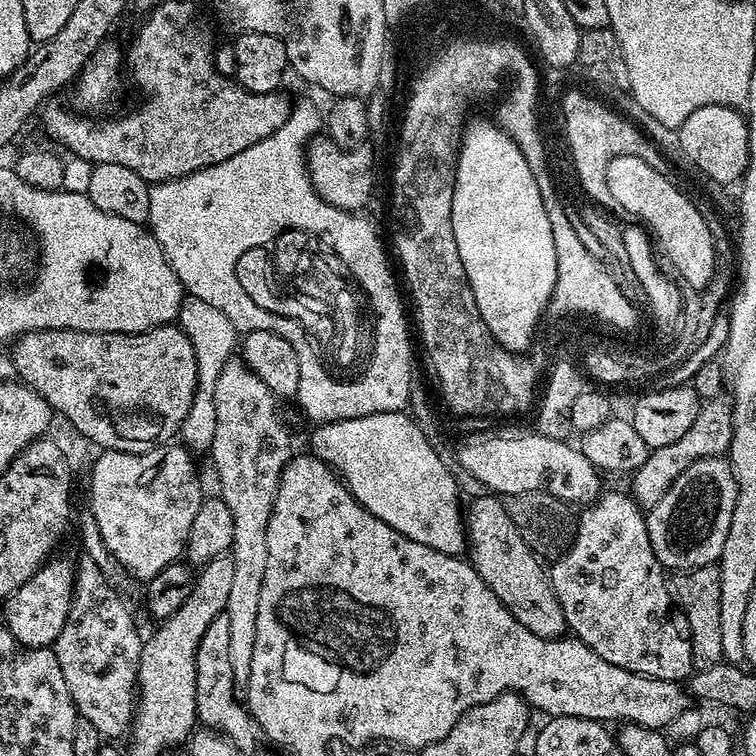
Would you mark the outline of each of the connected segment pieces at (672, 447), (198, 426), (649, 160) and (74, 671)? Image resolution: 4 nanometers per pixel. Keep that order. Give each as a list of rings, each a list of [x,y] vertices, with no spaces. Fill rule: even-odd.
[[[715,400],[707,401],[701,405],[698,418],[694,420],[689,430],[682,438],[661,448],[653,448],[648,453],[646,462],[634,473],[631,473],[632,488],[630,495],[641,508],[650,510],[662,502],[666,490],[670,488],[679,474],[685,472],[686,468],[703,457],[725,455],[733,440],[733,414],[729,401]]]
[[[185,295],[180,302],[178,327],[184,331],[186,338],[190,338],[194,346],[194,358],[198,362],[198,382],[194,402],[190,406],[187,418],[184,419],[184,424],[180,427],[178,436],[183,447],[196,454],[207,453],[214,442],[214,386],[218,382],[218,374],[222,374],[222,366],[226,366],[226,362],[233,359],[235,352],[232,351],[235,348],[237,351],[238,348],[236,328],[223,310],[225,311],[220,304],[202,302],[202,298],[190,295]]]
[[[568,92],[564,96],[564,127],[563,139],[572,136],[572,142],[566,146],[572,154],[572,164],[576,167],[576,176],[584,187],[584,192],[589,196],[593,205],[601,209],[616,208],[614,194],[610,194],[610,182],[606,182],[608,163],[619,156],[633,156],[642,158],[646,166],[654,166],[658,174],[668,176],[670,170],[666,161],[660,157],[660,152],[631,124],[623,120],[612,108],[607,108],[600,100],[587,96],[584,92]]]
[[[81,555],[76,564],[76,587],[72,589],[72,605],[66,618],[66,626],[62,626],[62,634],[58,634],[54,651],[58,658],[58,666],[62,666],[62,678],[66,678],[66,687],[70,689],[70,698],[74,702],[77,713],[86,722],[92,723],[101,738],[116,742],[120,735],[127,733],[132,727],[136,711],[136,675],[140,661],[142,635],[132,621],[132,614],[124,605],[124,600],[112,589],[107,575],[88,556]]]

